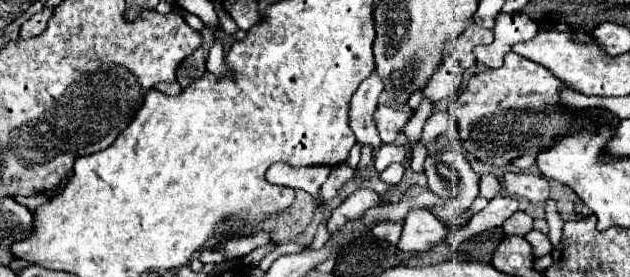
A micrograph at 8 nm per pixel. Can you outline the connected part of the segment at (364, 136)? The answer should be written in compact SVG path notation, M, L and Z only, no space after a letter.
M374 71L366 81L362 81L362 85L358 87L358 93L354 93L350 103L350 127L354 129L358 143L372 145L374 149L382 147L382 139L372 119L372 113L378 107L380 91L382 91L382 83Z

